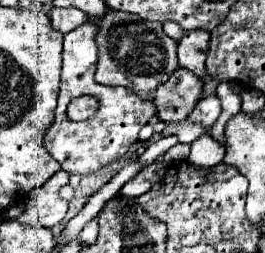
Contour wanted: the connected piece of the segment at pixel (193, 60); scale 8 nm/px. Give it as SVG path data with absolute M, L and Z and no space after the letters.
M202 29L184 31L184 35L178 39L178 61L182 67L190 69L198 77L204 77L204 61L208 51L210 33Z

